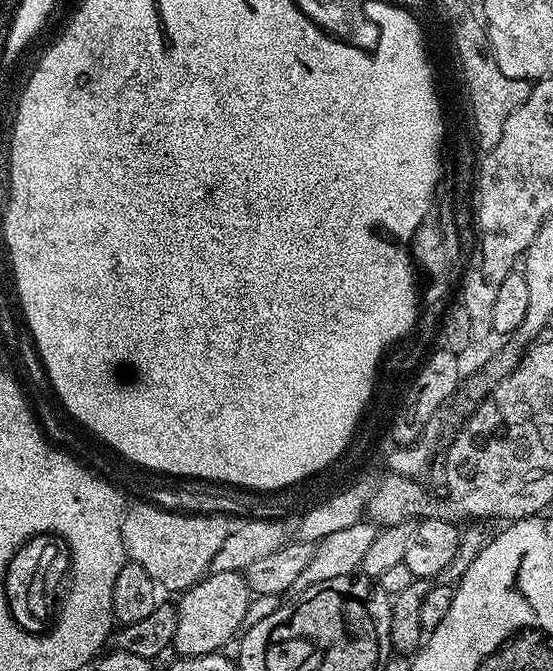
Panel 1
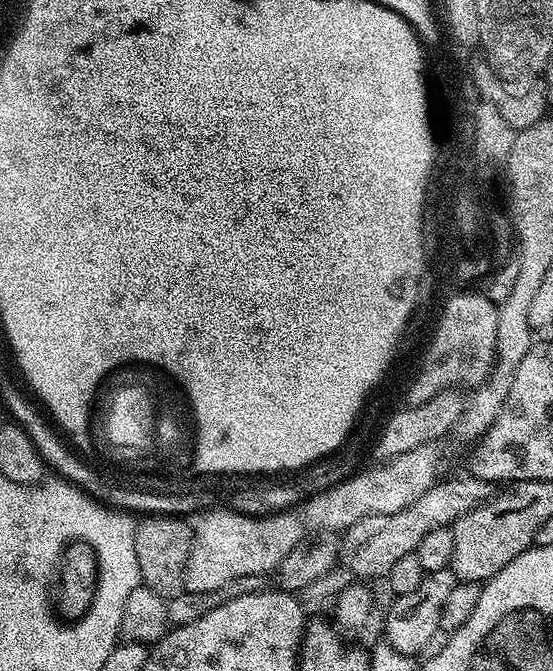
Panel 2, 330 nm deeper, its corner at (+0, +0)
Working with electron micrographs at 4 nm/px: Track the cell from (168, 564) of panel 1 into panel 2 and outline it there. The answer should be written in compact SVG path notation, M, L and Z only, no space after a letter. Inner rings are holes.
M208 510L200 517L200 525L195 525L192 534L192 549L186 562L184 571L184 587L190 592L205 592L206 590L218 590L218 586L226 586L234 582L234 578L242 578L246 574L272 574L279 569L282 558L294 550L305 539L306 524L295 511L285 510L275 514L262 516L245 516L242 512L229 510Z

